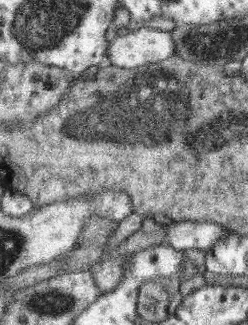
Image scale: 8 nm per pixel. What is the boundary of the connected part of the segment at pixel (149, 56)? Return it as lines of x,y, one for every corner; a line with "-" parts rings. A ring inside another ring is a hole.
143,26
124,36
117,36
110,45
108,58
116,66
140,68
174,60
177,52
175,34

